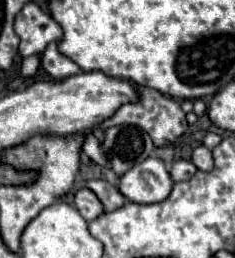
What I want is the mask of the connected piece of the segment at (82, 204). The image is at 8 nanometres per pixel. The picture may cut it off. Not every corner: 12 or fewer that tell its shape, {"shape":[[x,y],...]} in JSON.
{"shape":[[87,187],[75,193],[75,207],[85,221],[103,213],[101,201]]}

